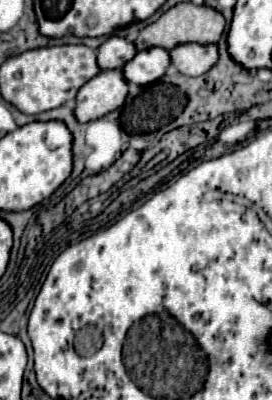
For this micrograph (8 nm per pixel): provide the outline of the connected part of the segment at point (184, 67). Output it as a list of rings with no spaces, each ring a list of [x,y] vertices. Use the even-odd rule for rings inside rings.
[[[189,42],[189,44],[179,44],[169,54],[171,54],[171,62],[177,66],[181,74],[203,76],[219,60],[219,46]]]

